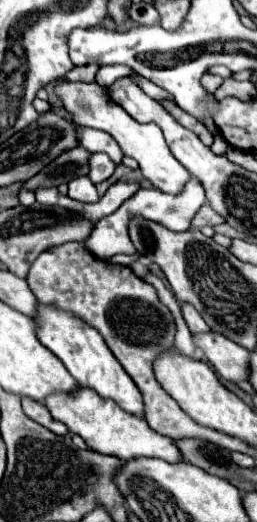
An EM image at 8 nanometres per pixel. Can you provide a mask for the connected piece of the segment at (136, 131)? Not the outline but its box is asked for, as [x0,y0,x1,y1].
[54,82,190,194]

